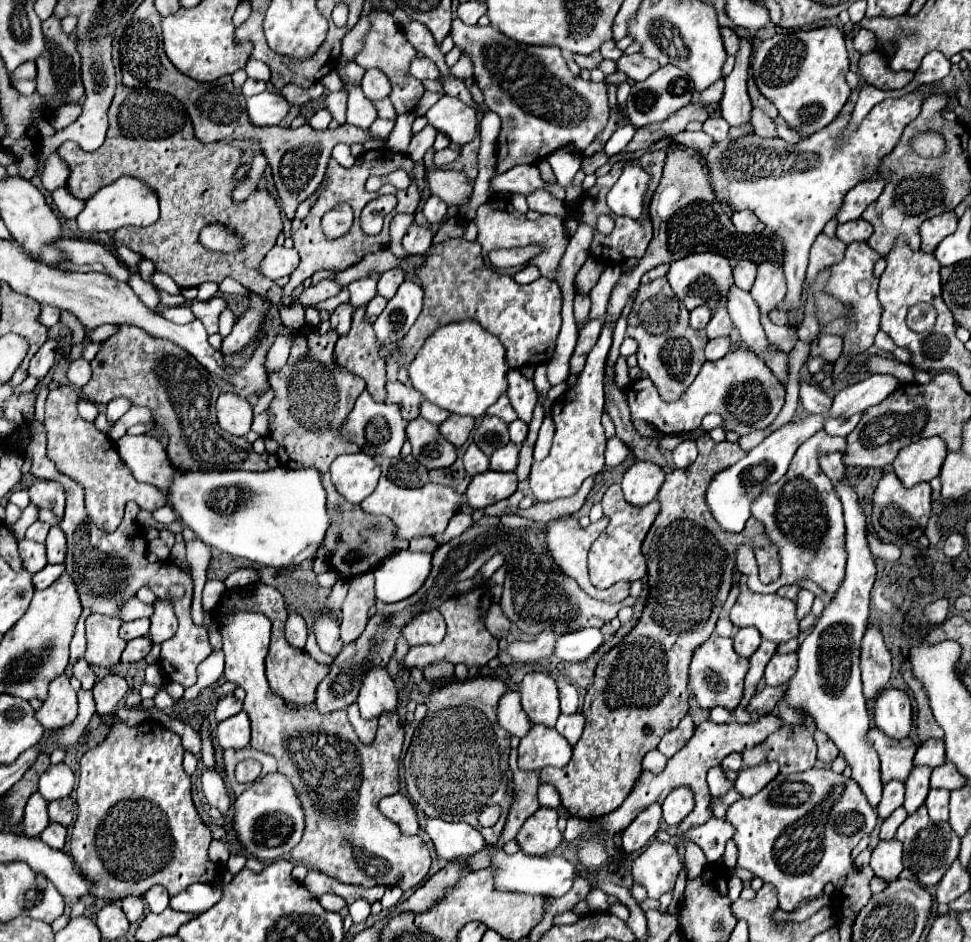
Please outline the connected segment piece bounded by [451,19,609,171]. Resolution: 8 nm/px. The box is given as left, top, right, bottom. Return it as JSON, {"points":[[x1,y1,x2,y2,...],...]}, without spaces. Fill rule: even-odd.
{"points":[[461,19,453,21,451,37,455,45,459,45,473,59,475,81,485,95,485,103,491,111,495,111,501,117,503,125,497,141,497,171,507,171,521,163,537,163,561,147,571,147,583,155,585,149,603,131,609,119,609,101,607,101,605,83,585,81,573,75,559,47,523,45,505,37,501,31,497,31,491,25,469,27]]}

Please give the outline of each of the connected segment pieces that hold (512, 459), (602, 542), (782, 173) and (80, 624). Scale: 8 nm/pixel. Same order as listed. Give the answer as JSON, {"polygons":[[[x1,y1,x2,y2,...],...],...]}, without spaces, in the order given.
{"polygons":[[[507,443,499,451,491,455,491,469,493,471,515,471,517,467,517,455,519,447,515,443]],[[611,485,603,495,601,505,603,505,605,517,609,519,609,525,597,537,597,541,591,545,591,551,589,551,591,583,597,585,599,589,605,589,617,581,641,579,647,573,647,563,645,563,645,557,641,553,641,543,643,543,649,527,653,525,653,521,660,511,659,502,655,499,643,507,631,507,623,499,621,485]],[[911,93,901,99,885,99,877,103,843,147,835,145,835,137,849,123,849,115,839,117,839,125,831,123,823,131,801,139,795,145,789,145,781,137,767,139,755,133,731,141,729,125,723,117,707,119,703,123,703,131,715,141,703,157,717,201,727,203,731,211,753,211,783,243,783,269,789,285,785,301,791,303,789,311,799,305,801,283,805,279,809,249,815,237,837,213,845,191,871,175,879,167,879,161,893,151,905,125,919,115,925,97,927,93]],[[81,617,79,621,77,621,77,627,75,627,75,635,73,635,73,641,71,641,71,661,69,661,69,667,67,667,67,675,71,677,71,667,73,667,73,663,79,659,79,657,83,657,83,653,85,653,85,619]]]}

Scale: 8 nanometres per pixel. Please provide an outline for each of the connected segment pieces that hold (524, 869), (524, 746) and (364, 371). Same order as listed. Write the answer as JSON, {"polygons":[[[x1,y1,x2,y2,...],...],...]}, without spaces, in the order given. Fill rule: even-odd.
{"polygons":[[[497,851,491,859,491,867,495,867,495,885,503,891,519,891,519,893,543,893,549,897,565,895,577,877,577,867,565,857,529,857,525,853,507,855,505,851]],[[533,725,519,745,519,769,541,771,543,767,565,767,571,759,571,745,555,729]],[[365,307,355,309,351,331,335,345,335,363,359,375,377,403,385,401,385,361,379,353,373,327,363,321]]]}

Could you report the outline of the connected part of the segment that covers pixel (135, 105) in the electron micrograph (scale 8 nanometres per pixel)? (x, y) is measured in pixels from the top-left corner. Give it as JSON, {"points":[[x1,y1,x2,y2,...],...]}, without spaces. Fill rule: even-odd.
{"points":[[119,85,107,115,109,115,109,131,107,131,105,143,97,151,87,153,77,143,67,143,65,141,57,149,57,153,69,165,71,175,67,179,67,191,77,199,83,199,83,201,91,199,101,187,117,181,123,175,145,181,157,193,159,205,161,205,161,217,154,224,147,227,127,226,118,229,113,237,115,245,117,247,129,247,135,253,139,253,141,257,151,259,155,263,155,269,169,275,181,289,197,287,205,281,221,283,223,277,231,275,235,281,245,285,249,291,269,299,279,309,284,326,291,326,296,330,304,326,305,310,299,305,297,298,293,297,293,303,290,303,291,307,290,305,283,305,281,303,281,293,283,293,281,287,275,285,275,281,261,275,261,271,259,271,259,265,261,265,265,253,275,245,275,239,277,239,277,235,283,227,281,211,279,211,275,199,267,191,257,189,245,203,237,205,237,203,231,201,231,191,237,185,237,181,233,179,233,173,239,167,241,151,233,145,227,145,225,141,217,141,217,143,211,143,211,145,199,143,199,139,195,139,195,135,193,135,191,119,189,119,185,107,177,99,173,99,171,95,161,93,161,91,131,89,131,87],[207,223,227,223,237,235,241,235,241,239,245,239,241,251,239,253,235,251,231,255,217,255,215,251,205,249,199,243,199,229]]}

